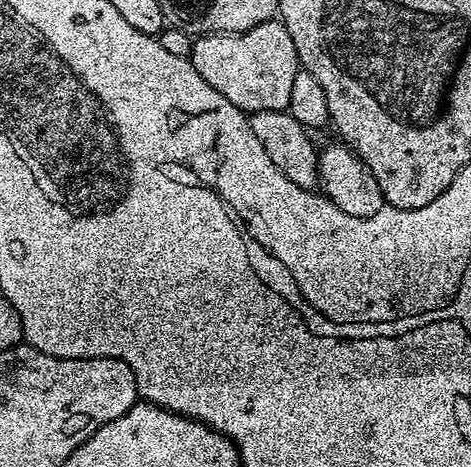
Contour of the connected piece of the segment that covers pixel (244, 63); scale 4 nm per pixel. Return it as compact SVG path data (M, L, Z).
M271 20L264 24L256 24L256 28L248 28L243 34L203 34L194 38L194 47L189 56L190 63L236 108L245 110L247 115L265 110L284 110L292 97L292 83L296 80L298 71L298 57L296 44L292 44L292 36L288 36L288 28L281 20Z

